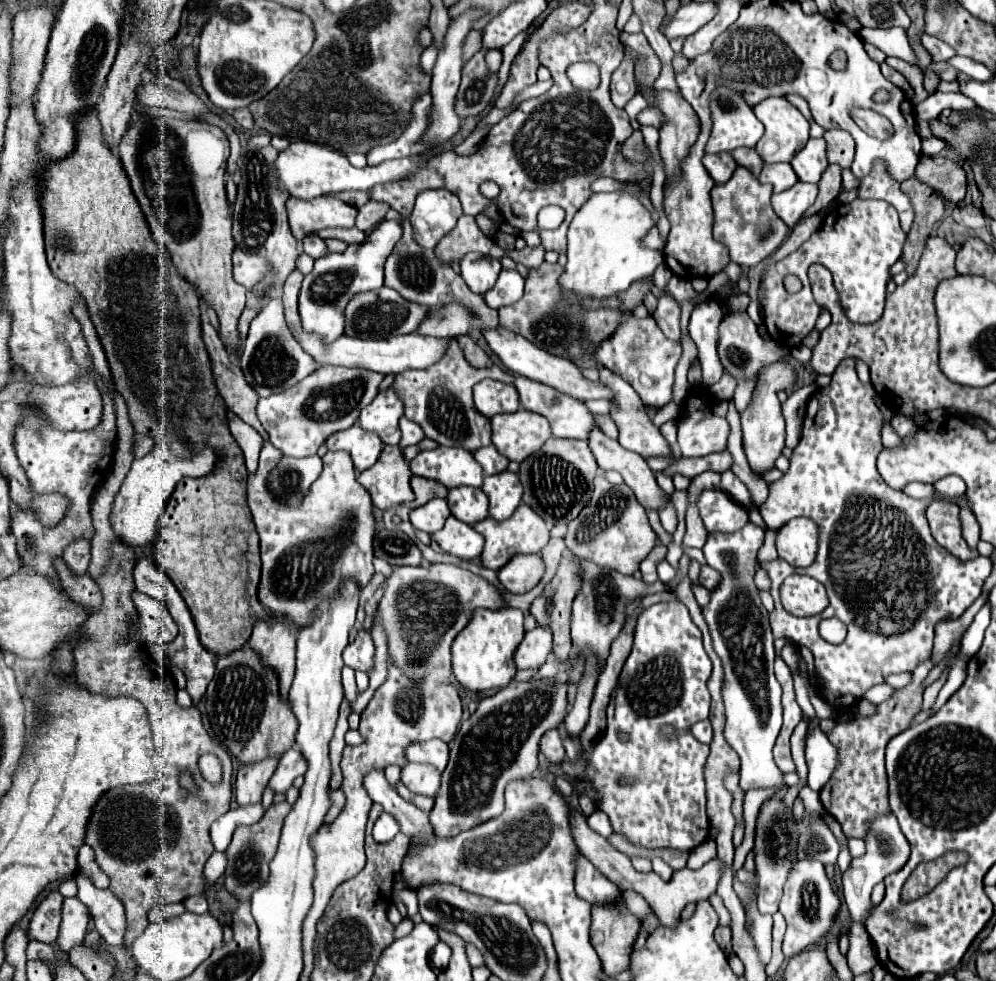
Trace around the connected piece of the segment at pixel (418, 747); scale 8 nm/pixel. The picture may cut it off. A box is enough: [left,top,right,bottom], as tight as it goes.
[406,740,448,772]

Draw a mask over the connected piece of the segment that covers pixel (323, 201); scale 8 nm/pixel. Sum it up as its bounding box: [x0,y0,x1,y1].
[288,196,358,240]

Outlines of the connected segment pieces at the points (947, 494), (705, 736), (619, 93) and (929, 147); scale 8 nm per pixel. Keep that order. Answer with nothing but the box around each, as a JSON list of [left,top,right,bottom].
[[934,476,966,502],[692,720,712,744],[610,46,636,108],[922,138,946,156]]

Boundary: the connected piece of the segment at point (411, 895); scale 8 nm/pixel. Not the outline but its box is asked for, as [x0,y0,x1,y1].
[394,890,418,918]

